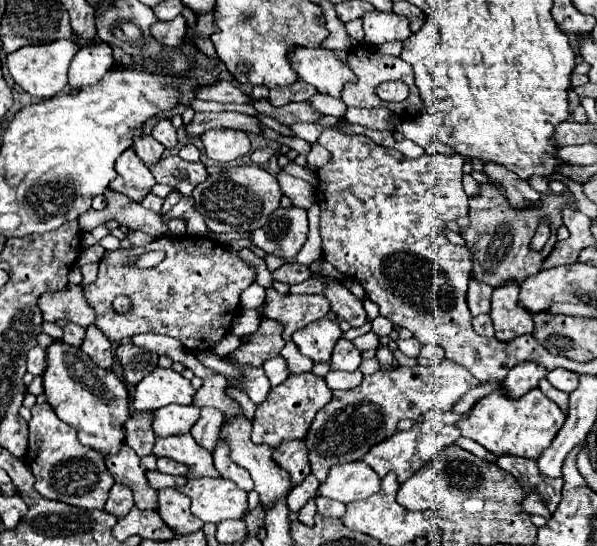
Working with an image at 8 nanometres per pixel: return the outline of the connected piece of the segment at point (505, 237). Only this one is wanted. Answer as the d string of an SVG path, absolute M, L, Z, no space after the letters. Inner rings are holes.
M493 184L481 186L481 194L469 200L469 226L461 228L461 238L465 240L465 246L473 254L473 268L471 278L477 282L483 282L491 288L499 288L507 282L521 284L527 276L533 276L539 272L543 260L553 250L557 238L555 232L563 224L561 220L561 208L565 204L571 204L575 208L575 200L571 192L563 194L549 194L541 196L541 204L525 210L513 210L509 202L501 196L501 192ZM539 220L547 220L551 226L551 236L541 252L529 250L529 242L539 226Z

